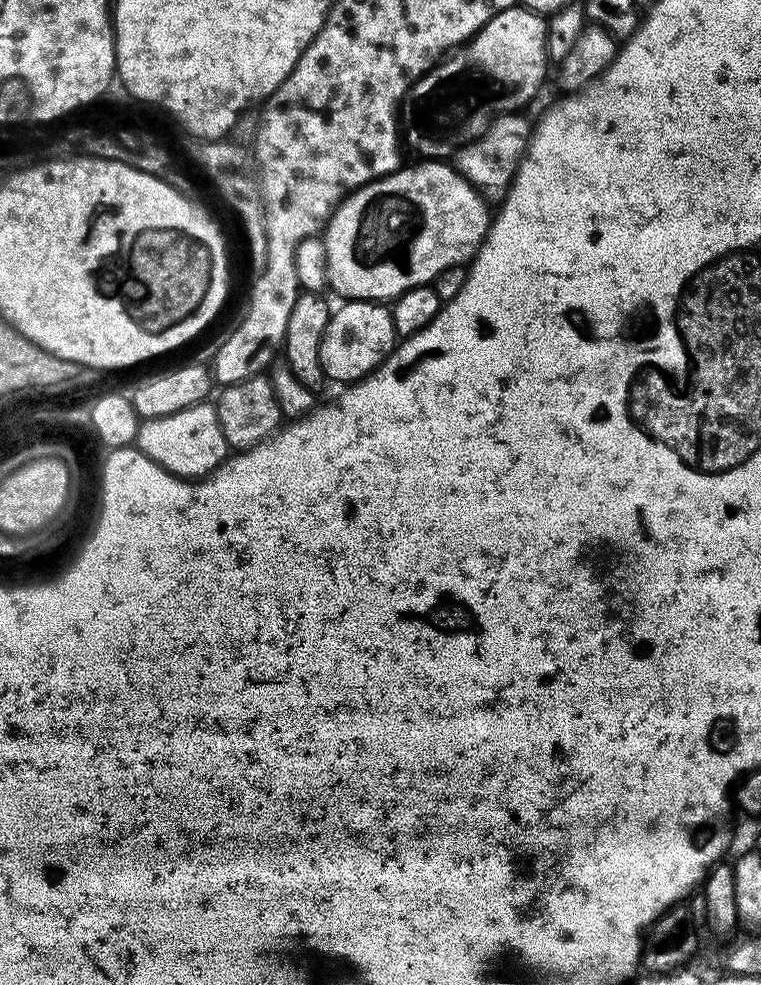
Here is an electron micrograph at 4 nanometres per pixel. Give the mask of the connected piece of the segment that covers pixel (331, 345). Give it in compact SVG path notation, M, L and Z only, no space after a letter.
M345 299L341 304L344 304L341 308L331 309L324 326L324 336L320 339L320 366L325 377L332 376L328 378L341 377L344 372L341 368L345 362L345 371L350 374L376 367L398 336L391 311L383 303Z

